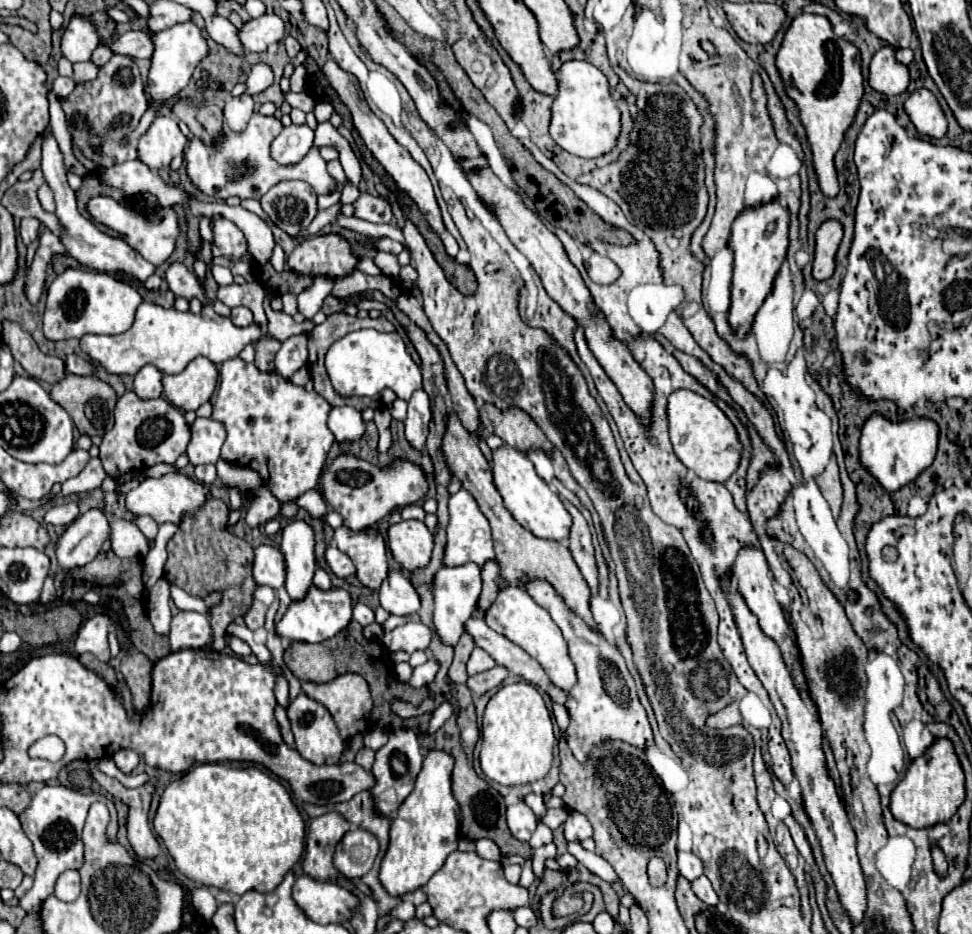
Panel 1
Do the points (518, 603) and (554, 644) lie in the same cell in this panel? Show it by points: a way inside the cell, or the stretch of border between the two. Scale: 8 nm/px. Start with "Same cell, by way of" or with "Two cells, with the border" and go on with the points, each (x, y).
Same cell, by way of (533, 623)

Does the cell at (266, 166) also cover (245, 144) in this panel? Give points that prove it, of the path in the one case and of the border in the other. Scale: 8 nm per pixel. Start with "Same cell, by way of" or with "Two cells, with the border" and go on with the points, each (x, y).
Same cell, by way of (258, 153)

